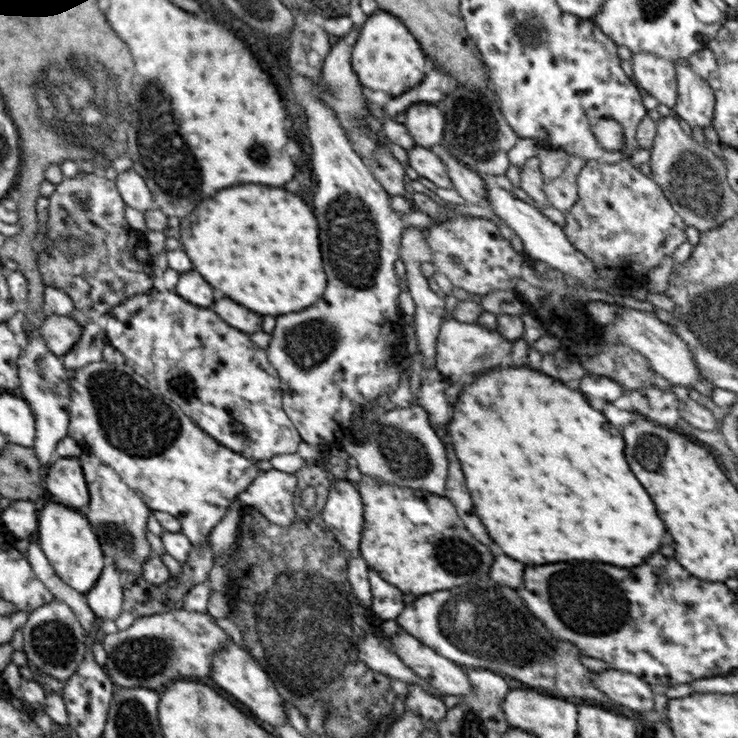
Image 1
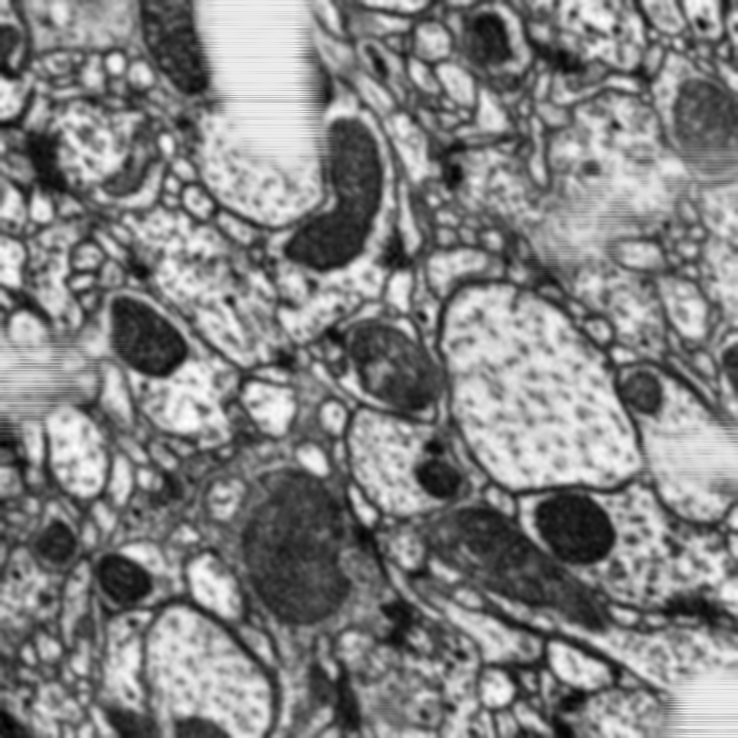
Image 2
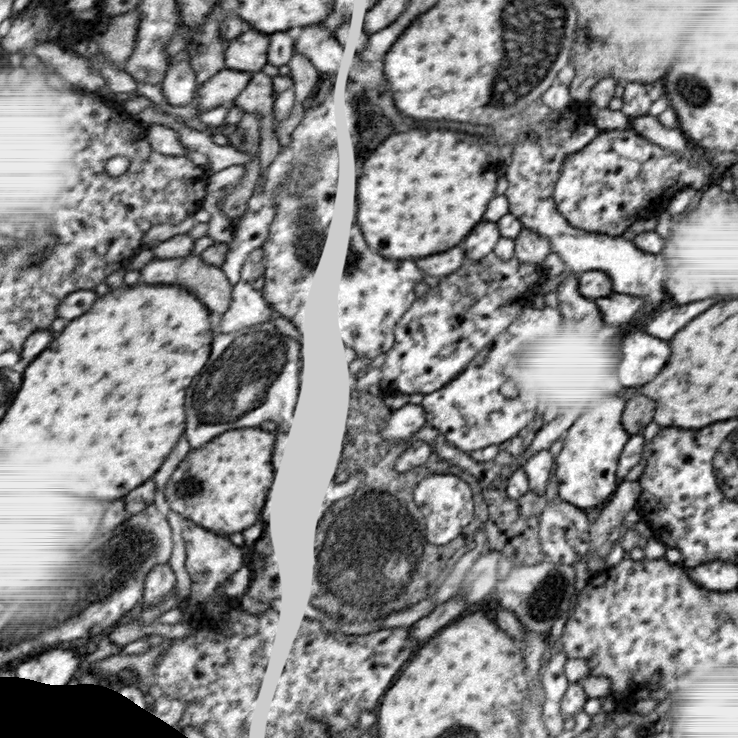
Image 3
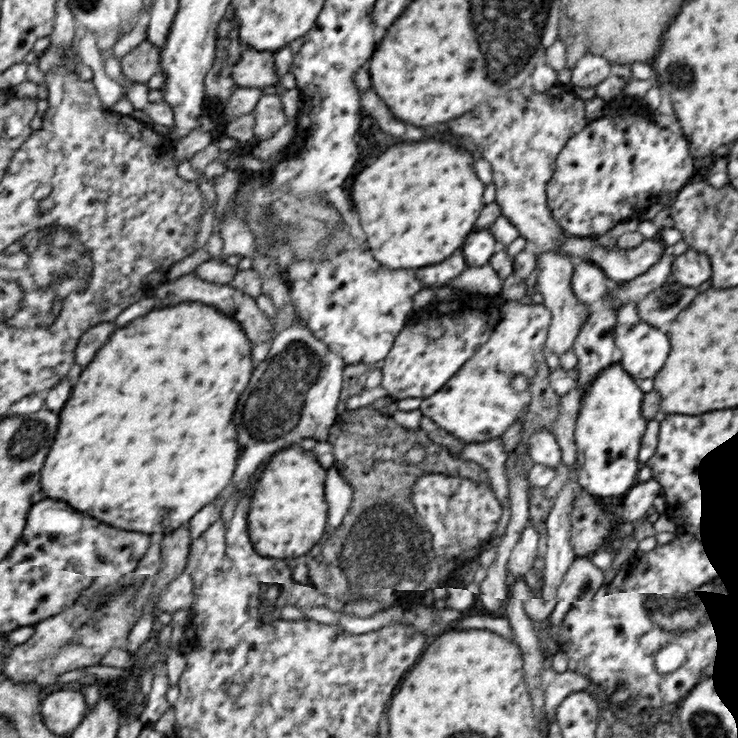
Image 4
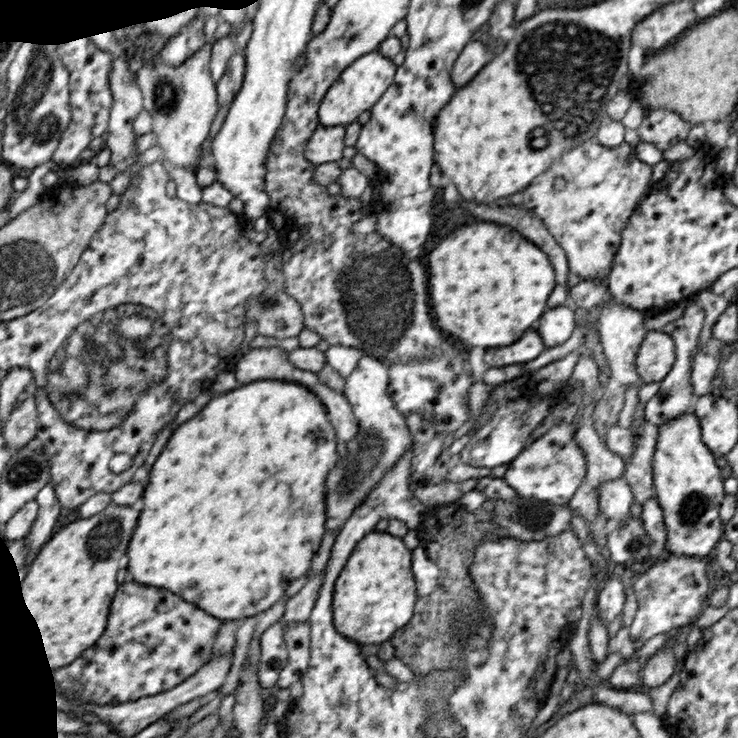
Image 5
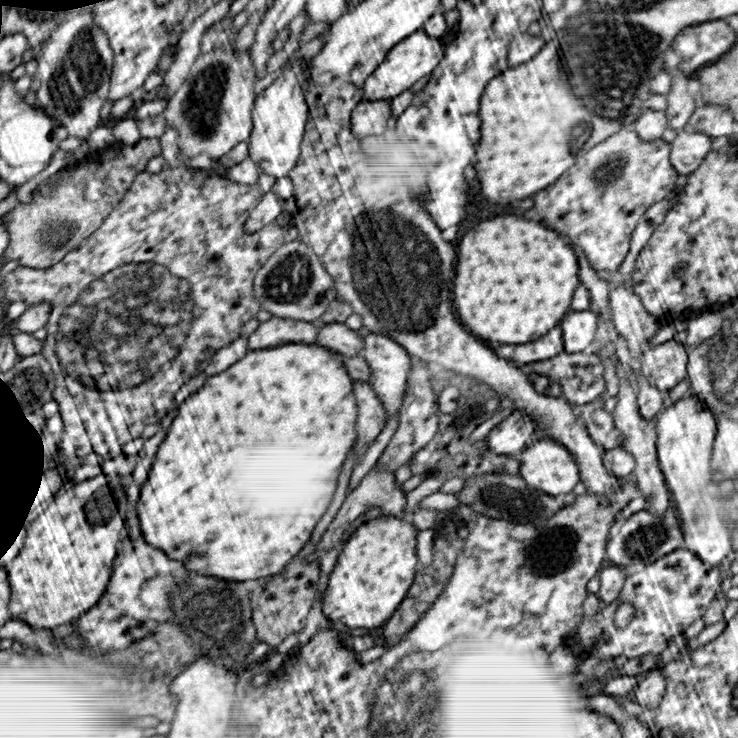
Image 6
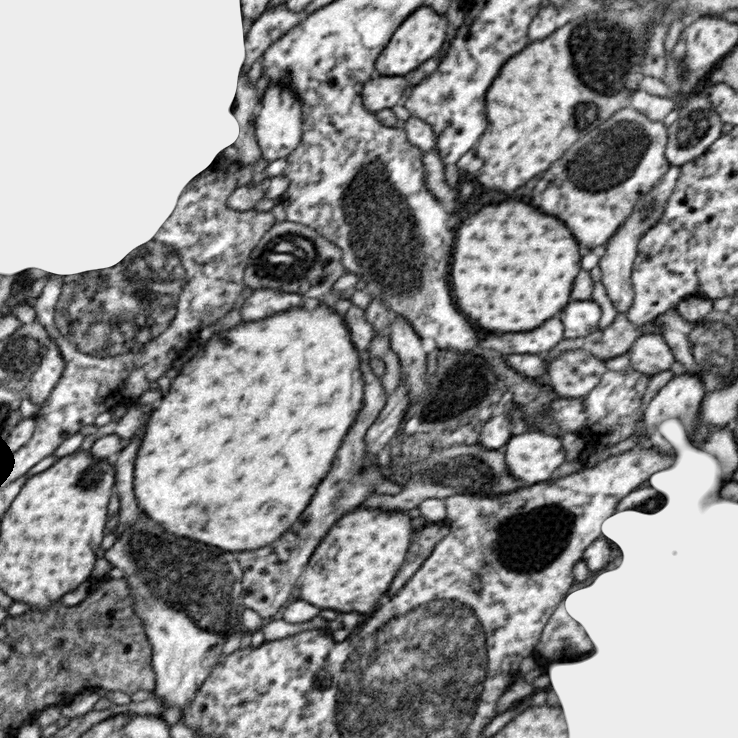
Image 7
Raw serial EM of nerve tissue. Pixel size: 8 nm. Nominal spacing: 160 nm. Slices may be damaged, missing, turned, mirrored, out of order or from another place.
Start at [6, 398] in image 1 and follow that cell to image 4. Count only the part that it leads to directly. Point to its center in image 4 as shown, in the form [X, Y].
[644, 349]

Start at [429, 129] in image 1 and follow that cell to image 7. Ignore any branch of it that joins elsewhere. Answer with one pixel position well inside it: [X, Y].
[383, 92]

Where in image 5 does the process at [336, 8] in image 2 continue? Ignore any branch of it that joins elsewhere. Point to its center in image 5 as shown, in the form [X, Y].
[473, 57]

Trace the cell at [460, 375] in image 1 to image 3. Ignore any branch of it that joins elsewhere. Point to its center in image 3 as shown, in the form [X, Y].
[207, 282]

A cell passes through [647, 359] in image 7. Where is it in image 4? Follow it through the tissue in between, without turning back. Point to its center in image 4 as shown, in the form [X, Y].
[589, 284]

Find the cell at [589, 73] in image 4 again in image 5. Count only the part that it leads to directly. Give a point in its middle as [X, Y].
[665, 129]

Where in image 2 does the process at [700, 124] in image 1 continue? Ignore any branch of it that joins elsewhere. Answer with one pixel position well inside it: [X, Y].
[703, 3]

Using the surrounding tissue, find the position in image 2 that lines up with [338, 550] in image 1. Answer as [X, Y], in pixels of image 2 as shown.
[326, 465]

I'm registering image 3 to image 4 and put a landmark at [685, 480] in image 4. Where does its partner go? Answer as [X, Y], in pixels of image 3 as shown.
[666, 491]

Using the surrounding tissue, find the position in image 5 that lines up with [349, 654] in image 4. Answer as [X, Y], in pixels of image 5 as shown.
[466, 732]

